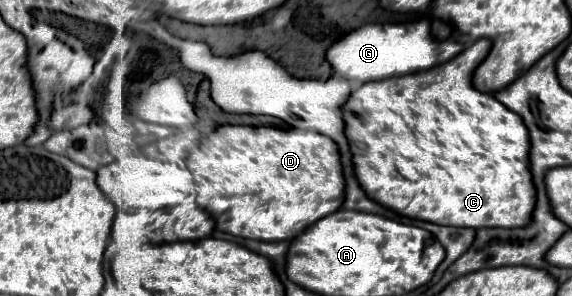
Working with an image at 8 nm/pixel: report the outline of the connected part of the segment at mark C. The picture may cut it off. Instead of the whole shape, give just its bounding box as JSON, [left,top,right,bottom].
[343,39,537,229]

